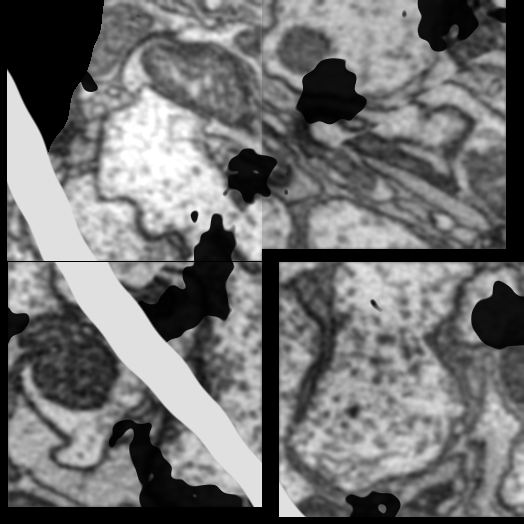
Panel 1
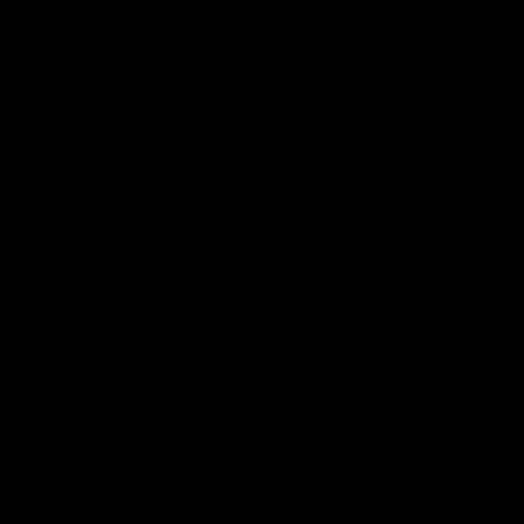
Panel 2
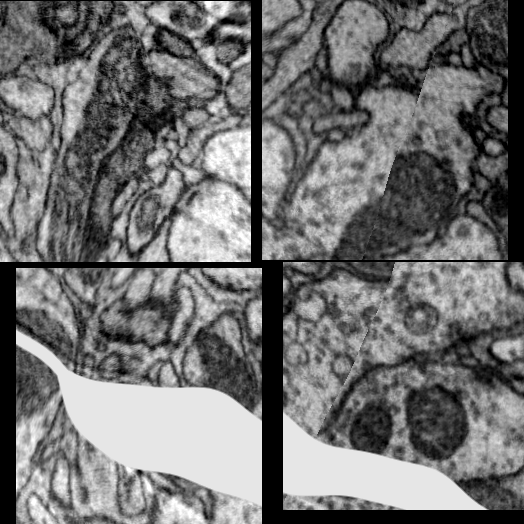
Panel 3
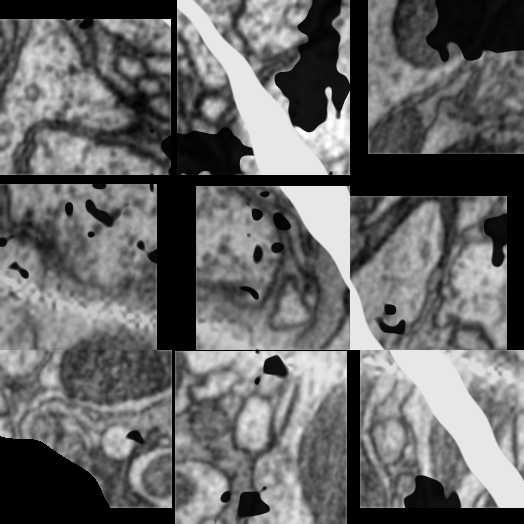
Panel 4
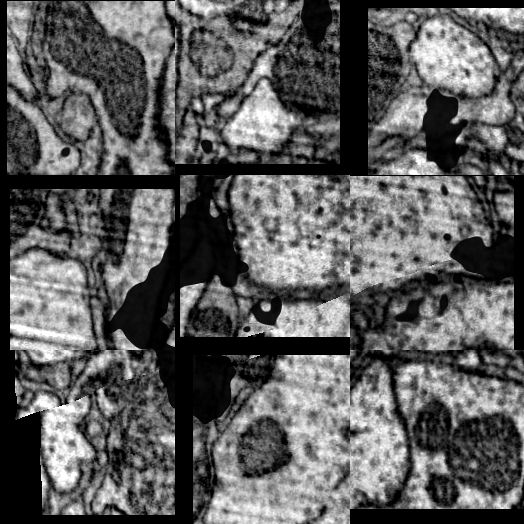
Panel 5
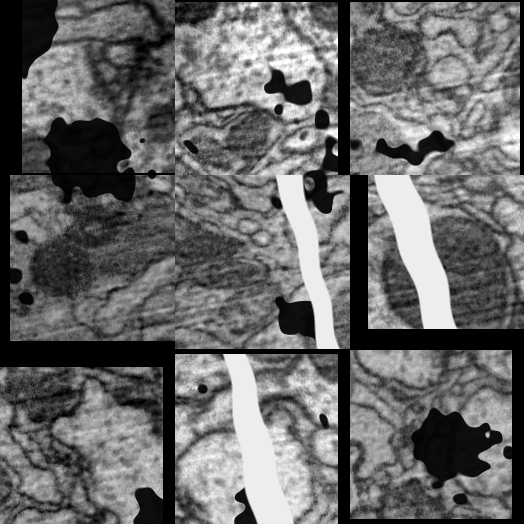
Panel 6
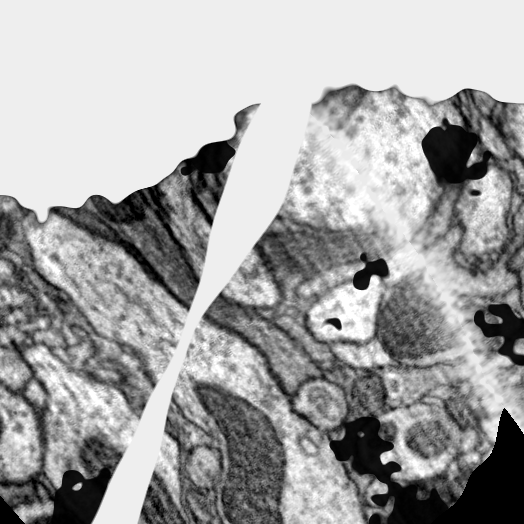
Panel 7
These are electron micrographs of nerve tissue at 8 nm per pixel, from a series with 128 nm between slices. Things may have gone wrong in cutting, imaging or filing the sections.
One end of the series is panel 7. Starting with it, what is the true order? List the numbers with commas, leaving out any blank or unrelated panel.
7, 4, 5, 1, 3, 6

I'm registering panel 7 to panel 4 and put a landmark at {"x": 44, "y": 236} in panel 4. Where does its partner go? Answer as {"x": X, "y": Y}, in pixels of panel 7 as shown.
{"x": 457, "y": 189}

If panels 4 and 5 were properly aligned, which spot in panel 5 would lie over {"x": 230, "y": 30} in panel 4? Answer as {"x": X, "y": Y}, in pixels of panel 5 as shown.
{"x": 416, "y": 386}

